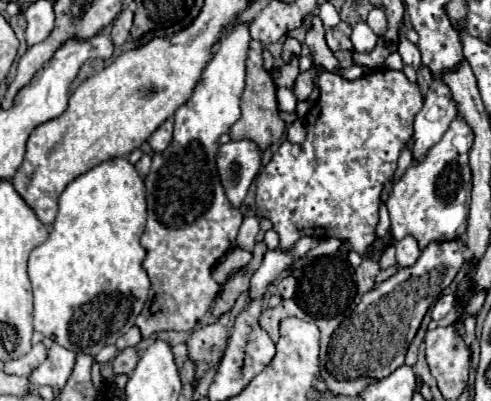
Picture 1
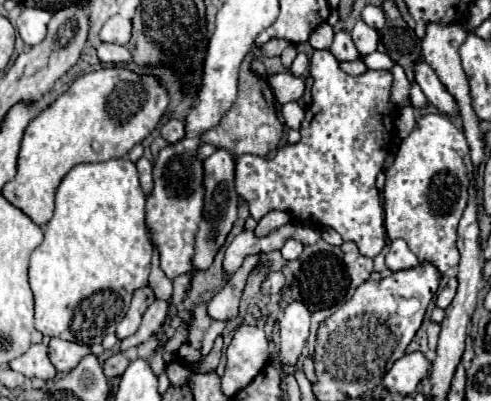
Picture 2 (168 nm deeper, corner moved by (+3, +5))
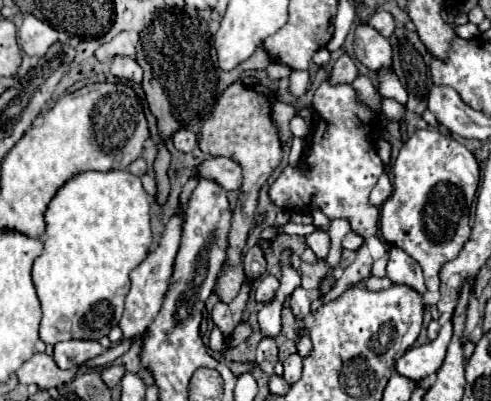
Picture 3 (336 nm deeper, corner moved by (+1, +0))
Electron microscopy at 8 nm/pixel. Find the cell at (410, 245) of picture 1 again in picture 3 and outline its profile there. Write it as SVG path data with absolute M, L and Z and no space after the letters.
M391 247L391 257L387 263L387 277L397 285L409 285L419 293L425 293L423 271L415 259L411 259L403 249Z

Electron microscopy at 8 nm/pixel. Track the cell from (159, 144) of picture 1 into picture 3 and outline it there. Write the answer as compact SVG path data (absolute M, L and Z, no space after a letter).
M179 129L175 131L175 135L171 137L173 139L173 145L177 151L183 151L183 153L189 153L195 145L197 145L197 135L187 131L187 129Z

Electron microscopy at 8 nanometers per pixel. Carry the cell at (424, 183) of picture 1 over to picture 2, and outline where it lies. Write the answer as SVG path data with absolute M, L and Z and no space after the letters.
M427 114L417 120L415 128L407 138L403 138L395 162L387 168L387 180L383 188L383 210L385 210L385 230L387 238L403 238L409 250L421 260L431 262L441 274L459 264L457 252L457 224L469 202L469 186L473 184L475 166L469 156L469 144L463 130L455 128L445 114Z

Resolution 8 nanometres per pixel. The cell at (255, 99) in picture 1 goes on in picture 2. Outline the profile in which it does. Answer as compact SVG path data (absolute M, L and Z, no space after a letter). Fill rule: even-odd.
M247 56L241 66L239 66L239 90L237 90L237 100L233 102L233 106L223 114L223 118L219 120L219 124L207 132L201 134L201 142L205 144L211 144L213 148L221 148L221 150L227 150L235 156L239 154L253 154L253 156L267 156L271 150L277 148L279 140L281 140L281 134L283 134L283 126L281 122L277 120L277 114L275 114L275 96L267 84L267 80L259 78L257 74L251 72L249 68L251 64L251 56ZM259 126L273 126L277 130L277 136L269 142L265 142L263 136L257 136L259 132Z

